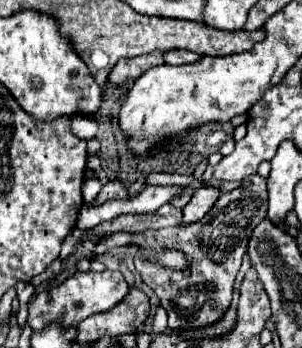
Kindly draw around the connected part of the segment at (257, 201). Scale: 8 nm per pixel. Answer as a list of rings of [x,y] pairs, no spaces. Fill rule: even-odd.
[[[255,174],[255,176],[247,176],[247,180],[243,180],[243,184],[239,188],[235,188],[231,192],[223,192],[219,196],[219,200],[215,202],[215,206],[207,212],[207,216],[203,216],[203,220],[199,220],[195,224],[183,224],[183,226],[161,228],[161,230],[147,230],[147,232],[137,234],[117,232],[102,238],[92,251],[92,255],[97,256],[103,254],[106,249],[129,245],[141,246],[145,250],[163,250],[163,248],[179,248],[179,250],[183,250],[189,256],[189,260],[193,262],[193,268],[187,270],[187,272],[157,268],[153,264],[145,264],[139,256],[135,256],[135,268],[141,274],[143,282],[155,290],[157,298],[161,300],[161,306],[169,314],[169,326],[171,328],[207,326],[207,324],[217,322],[223,316],[223,312],[229,308],[231,296],[233,296],[233,282],[235,282],[235,276],[239,272],[241,258],[247,252],[247,240],[249,240],[253,228],[265,216],[267,216],[267,180],[263,176],[259,176],[259,174]]]

